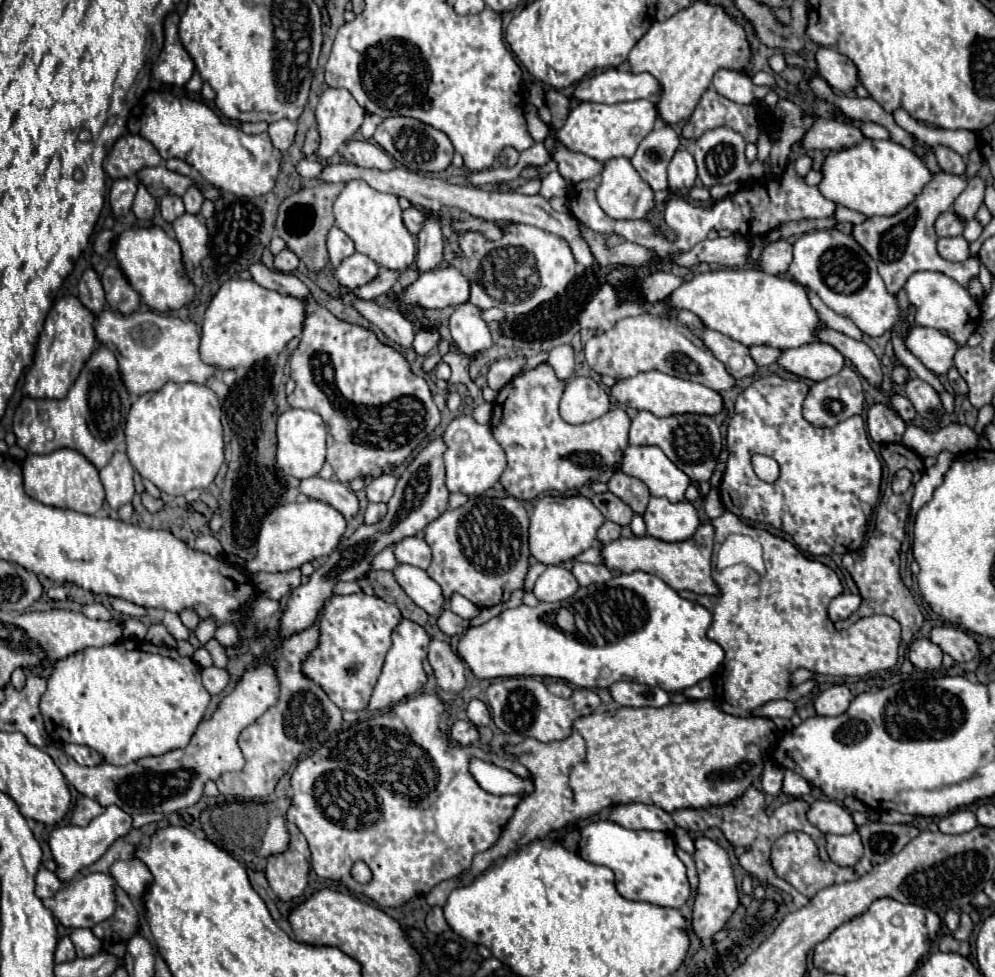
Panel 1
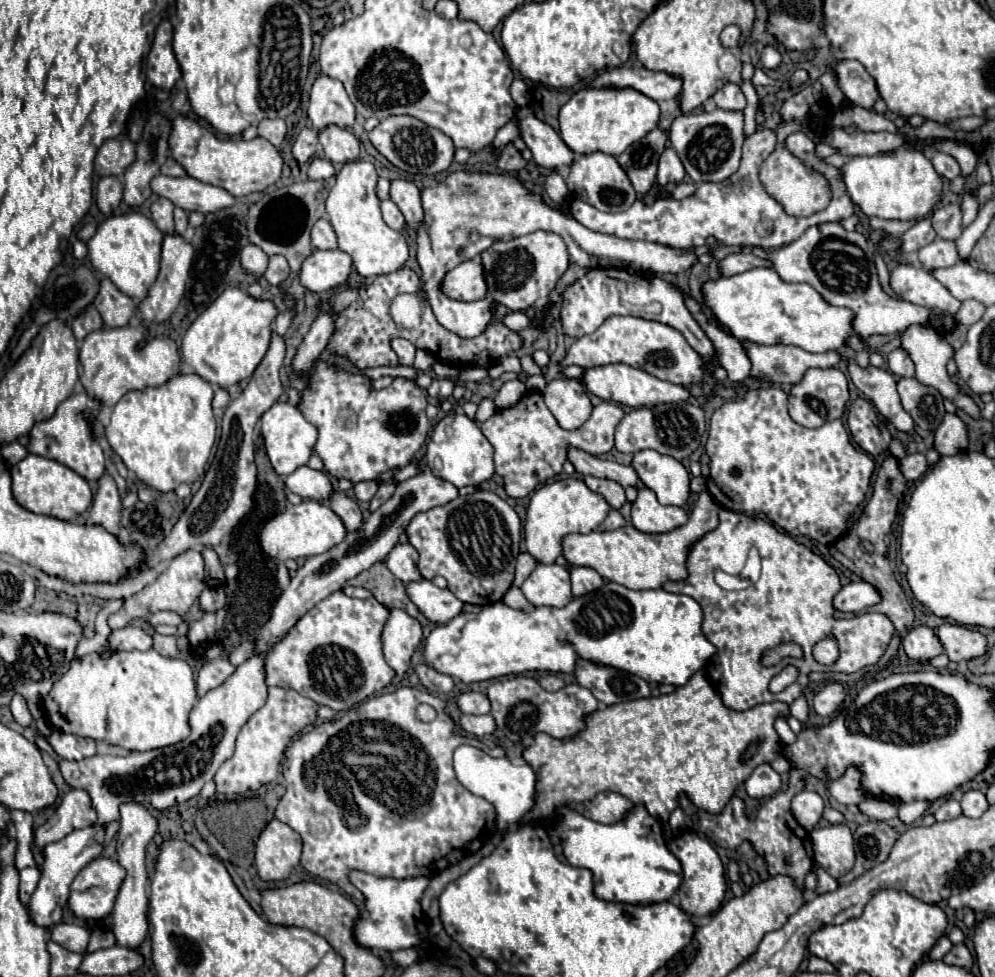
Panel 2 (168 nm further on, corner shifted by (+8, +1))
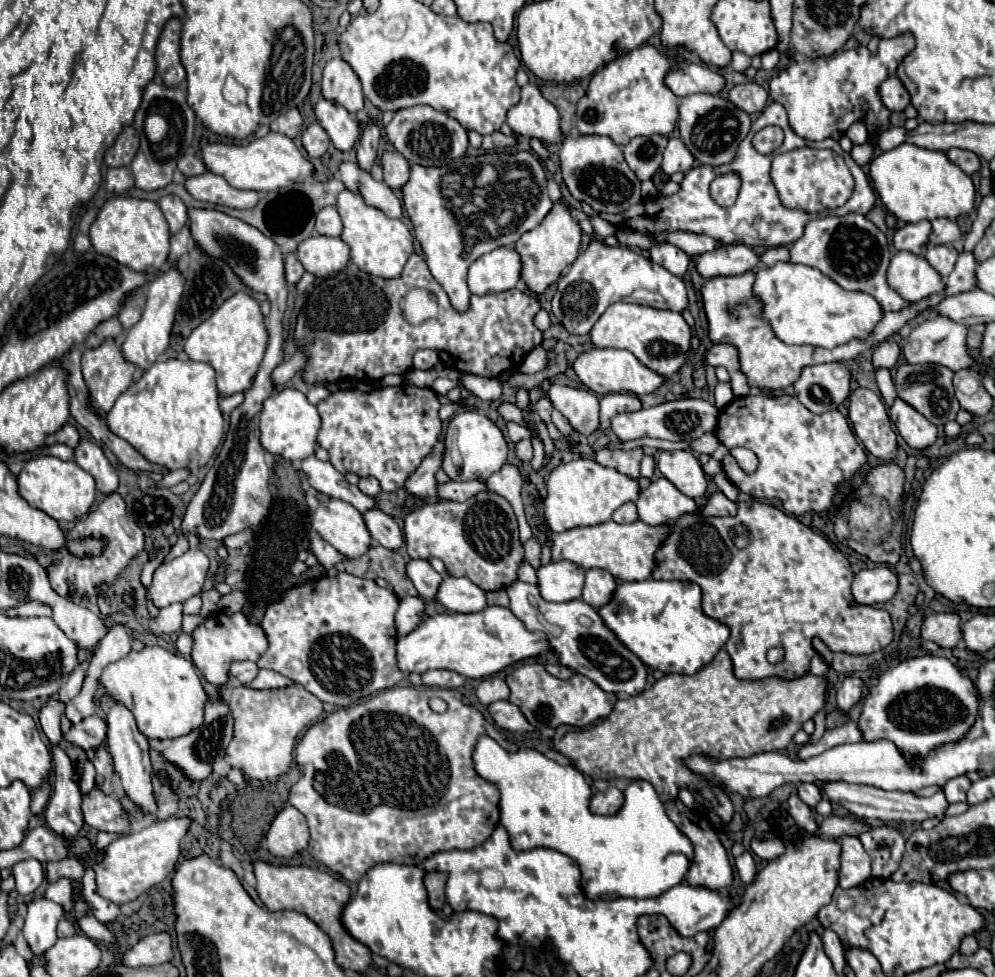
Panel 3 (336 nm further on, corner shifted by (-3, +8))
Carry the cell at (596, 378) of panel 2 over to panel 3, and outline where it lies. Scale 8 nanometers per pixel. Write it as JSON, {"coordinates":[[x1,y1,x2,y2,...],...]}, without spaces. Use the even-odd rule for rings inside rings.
{"coordinates":[[590,349,584,351,576,357,576,361,572,363,574,373,578,375,578,379,584,383,586,389,598,393,598,395,606,395,606,393,620,393,620,391,630,391,634,395,646,395,656,391,664,379,650,371,648,367,644,367,630,351,624,349]]}

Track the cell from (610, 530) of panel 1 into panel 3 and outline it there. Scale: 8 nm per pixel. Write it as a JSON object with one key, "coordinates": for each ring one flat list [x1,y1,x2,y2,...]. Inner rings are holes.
{"coordinates":[[624,503,620,509,614,511,612,519,614,519,616,523,634,523,634,521,638,521,636,505,634,505,634,503]]}

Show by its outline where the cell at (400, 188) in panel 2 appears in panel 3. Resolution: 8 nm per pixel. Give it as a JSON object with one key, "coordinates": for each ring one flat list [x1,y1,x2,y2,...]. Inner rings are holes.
{"coordinates":[[384,151,380,157,380,165,384,169,384,183,390,189,400,191,400,185,408,181,408,161,398,151]]}

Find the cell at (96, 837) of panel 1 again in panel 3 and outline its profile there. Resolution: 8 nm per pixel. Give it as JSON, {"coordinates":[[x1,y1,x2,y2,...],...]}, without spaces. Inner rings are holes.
{"coordinates":[[34,899,28,905,28,913,24,919,22,933,28,941,28,947,32,955,40,957,56,943,56,925,64,917,64,911,60,905,48,901,48,899]]}

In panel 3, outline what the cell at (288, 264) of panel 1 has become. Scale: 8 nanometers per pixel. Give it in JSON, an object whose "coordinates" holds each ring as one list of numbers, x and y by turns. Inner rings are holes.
{"coordinates":[[288,253,286,255,286,281,288,281,288,285,296,285,300,281,302,273,304,273,304,267,296,259,296,255]]}

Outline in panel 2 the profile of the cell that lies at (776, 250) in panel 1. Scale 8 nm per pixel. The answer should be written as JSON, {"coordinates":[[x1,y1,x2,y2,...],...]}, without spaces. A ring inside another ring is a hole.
{"coordinates":[[735,252,735,254,729,254,727,258,721,260,719,268,721,268,721,274,723,276,733,276,733,274,741,274,741,272,747,272,747,270,753,270,757,266,763,266,763,268,771,268,771,260,769,258,759,258,755,254,745,254,745,252]]}

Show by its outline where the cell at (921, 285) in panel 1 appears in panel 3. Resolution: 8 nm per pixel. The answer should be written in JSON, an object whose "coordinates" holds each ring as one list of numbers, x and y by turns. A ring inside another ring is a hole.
{"coordinates":[[898,251,892,257,886,281,906,301,920,301,922,297,944,289,942,277,936,269,932,269,926,259,908,251]]}

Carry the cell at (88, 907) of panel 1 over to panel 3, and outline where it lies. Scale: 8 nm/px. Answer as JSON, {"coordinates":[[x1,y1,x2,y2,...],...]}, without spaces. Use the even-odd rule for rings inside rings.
{"coordinates":[[168,817,164,821,156,821,150,827,118,837,110,843,108,853,102,863,92,865,96,871,98,893,118,905,136,899,138,895,146,893,150,887,164,881,176,867,180,857,180,841,190,829,190,817]]}

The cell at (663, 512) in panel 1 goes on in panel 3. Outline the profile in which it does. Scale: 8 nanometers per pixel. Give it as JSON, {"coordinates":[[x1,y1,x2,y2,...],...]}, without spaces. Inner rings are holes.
{"coordinates":[[666,477,654,479,636,501,638,517,648,525,664,525,682,513,696,511,694,499,680,493]]}

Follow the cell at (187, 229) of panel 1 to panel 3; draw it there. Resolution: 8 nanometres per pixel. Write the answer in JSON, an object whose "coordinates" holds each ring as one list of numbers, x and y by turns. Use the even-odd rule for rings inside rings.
{"coordinates":[[164,269,162,277,156,277,148,287,146,287,146,297,148,297,148,303,146,303,146,309,144,309,144,315,142,319,126,333,122,345,120,345,120,351,122,351,122,357,124,361,132,363,136,367,138,373,144,373,168,347,170,343,170,331,172,331,172,321,174,321,174,315,176,315,176,305,180,301,180,293,182,293,182,287,184,287,184,279,180,275,178,269]]}

